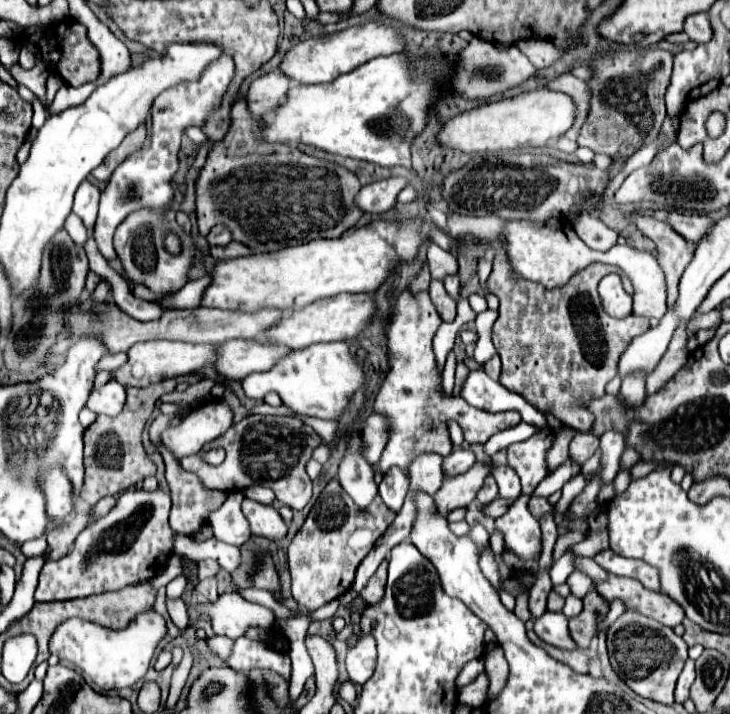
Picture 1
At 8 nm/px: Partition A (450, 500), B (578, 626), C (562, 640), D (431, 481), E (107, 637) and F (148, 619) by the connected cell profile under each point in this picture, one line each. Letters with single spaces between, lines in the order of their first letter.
A
B
C
D
E F

